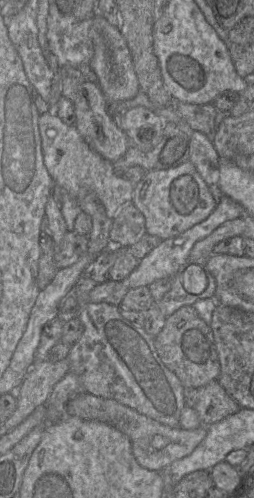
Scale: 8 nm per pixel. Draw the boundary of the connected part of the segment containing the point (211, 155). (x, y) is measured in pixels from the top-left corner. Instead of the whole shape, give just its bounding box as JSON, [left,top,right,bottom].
[190,131,219,186]

